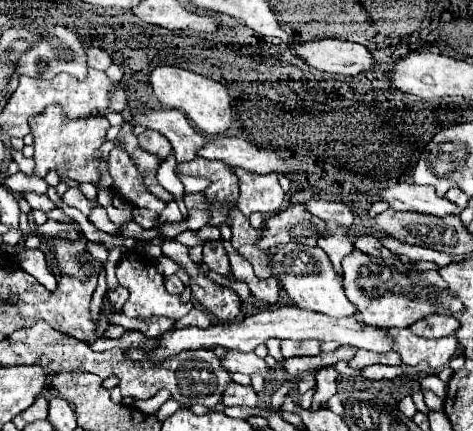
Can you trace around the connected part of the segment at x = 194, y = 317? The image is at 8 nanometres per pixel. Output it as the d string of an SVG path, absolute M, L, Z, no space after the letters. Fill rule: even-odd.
M191 309L183 319L177 319L173 327L189 327L189 325L207 329L207 327L213 325L213 321L211 321L211 315L207 311L203 311L203 309Z

